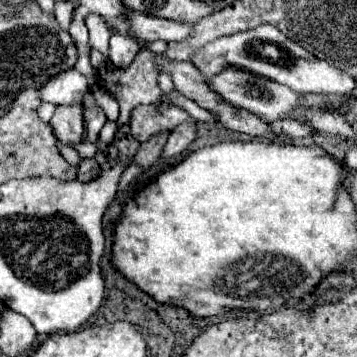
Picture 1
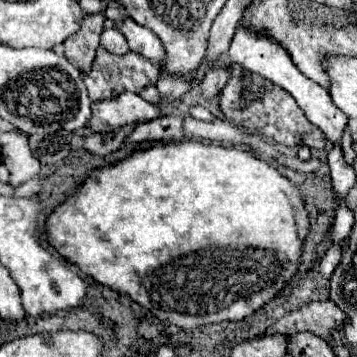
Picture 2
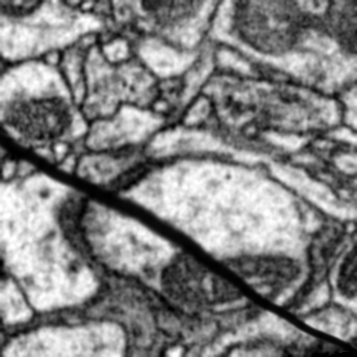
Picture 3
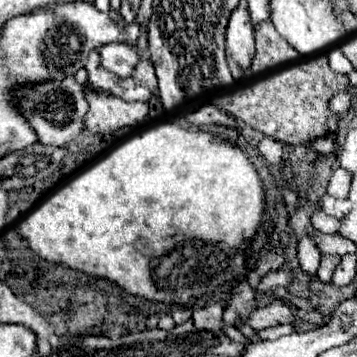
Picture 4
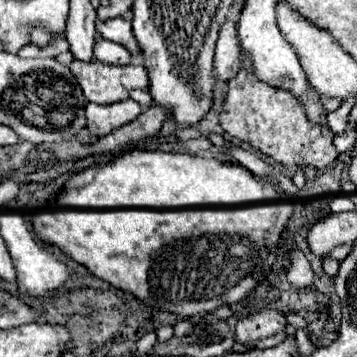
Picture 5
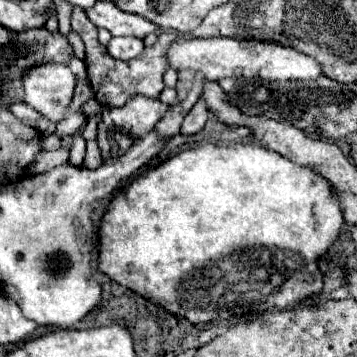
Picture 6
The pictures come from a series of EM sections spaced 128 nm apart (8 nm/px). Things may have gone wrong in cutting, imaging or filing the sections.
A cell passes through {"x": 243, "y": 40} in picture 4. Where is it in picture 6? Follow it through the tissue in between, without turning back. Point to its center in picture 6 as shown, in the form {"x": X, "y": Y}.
{"x": 195, "y": 121}

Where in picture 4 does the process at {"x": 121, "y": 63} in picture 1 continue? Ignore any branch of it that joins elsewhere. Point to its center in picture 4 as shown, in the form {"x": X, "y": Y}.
{"x": 117, "y": 58}

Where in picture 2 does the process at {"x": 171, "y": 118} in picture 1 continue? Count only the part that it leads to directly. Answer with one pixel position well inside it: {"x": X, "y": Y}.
{"x": 107, "y": 116}

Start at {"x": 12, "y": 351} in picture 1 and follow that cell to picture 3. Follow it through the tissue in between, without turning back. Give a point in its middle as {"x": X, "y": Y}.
{"x": 10, "y": 305}

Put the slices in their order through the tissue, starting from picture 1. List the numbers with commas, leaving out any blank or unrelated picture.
1, 6, 3, 2, 5, 4

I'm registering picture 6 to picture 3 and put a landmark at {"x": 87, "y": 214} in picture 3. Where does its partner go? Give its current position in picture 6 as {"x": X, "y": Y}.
{"x": 78, "y": 229}

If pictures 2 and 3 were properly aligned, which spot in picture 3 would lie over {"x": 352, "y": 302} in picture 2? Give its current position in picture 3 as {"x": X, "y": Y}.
{"x": 347, "y": 310}

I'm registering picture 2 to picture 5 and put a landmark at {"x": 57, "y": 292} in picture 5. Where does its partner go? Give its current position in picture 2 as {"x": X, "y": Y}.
{"x": 58, "y": 304}

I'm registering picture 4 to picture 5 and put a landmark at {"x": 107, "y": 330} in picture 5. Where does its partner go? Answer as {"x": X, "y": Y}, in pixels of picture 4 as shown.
{"x": 103, "y": 330}

